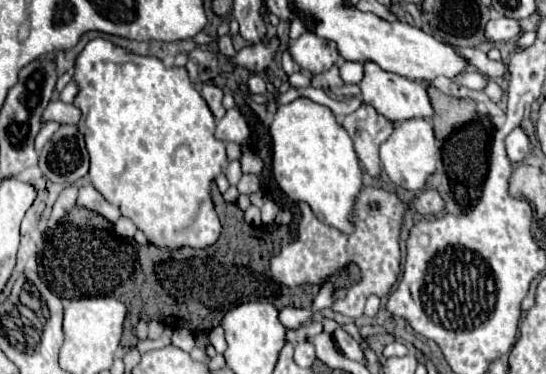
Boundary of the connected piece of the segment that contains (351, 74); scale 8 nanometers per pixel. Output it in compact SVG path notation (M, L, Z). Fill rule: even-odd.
M341 61L339 63L339 73L341 73L341 79L345 83L359 83L361 77L363 77L363 65L361 63Z

